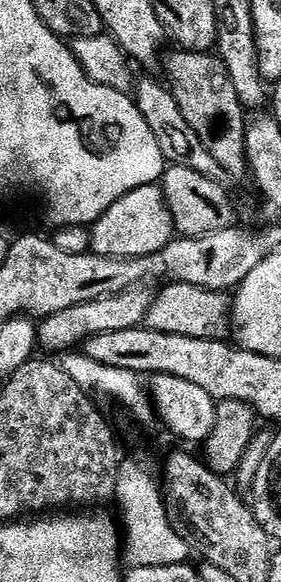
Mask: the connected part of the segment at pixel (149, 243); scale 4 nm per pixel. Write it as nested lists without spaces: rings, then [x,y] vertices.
[[[144,185],[123,197],[108,208],[104,216],[91,227],[91,251],[107,258],[139,258],[162,251],[174,238],[170,210],[161,187]]]

